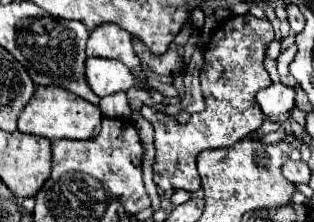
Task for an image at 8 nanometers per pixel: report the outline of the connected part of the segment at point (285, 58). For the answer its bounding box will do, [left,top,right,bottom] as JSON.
[276,44,297,76]

